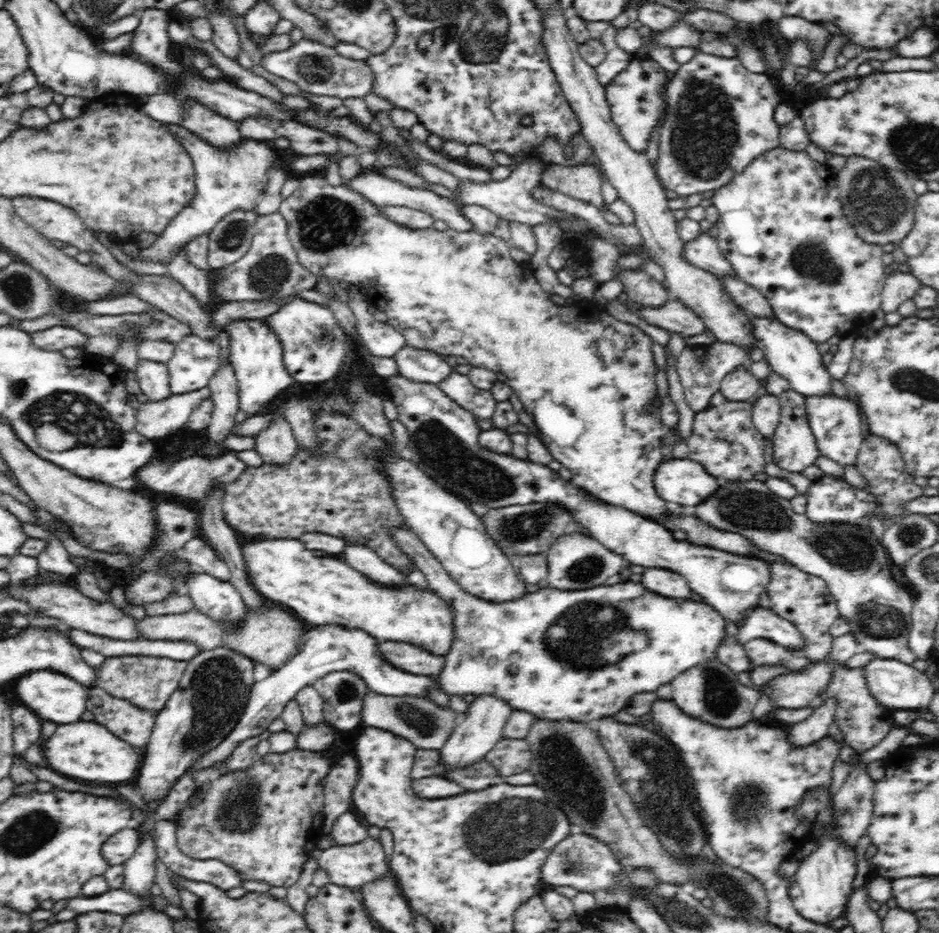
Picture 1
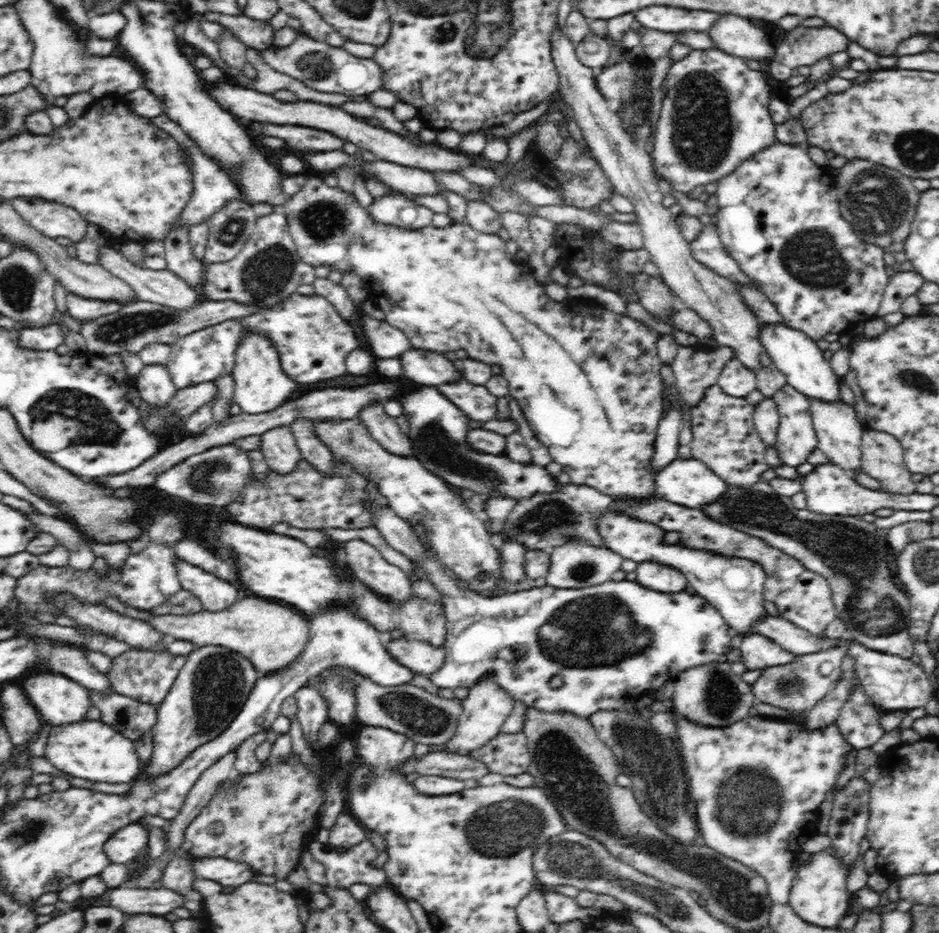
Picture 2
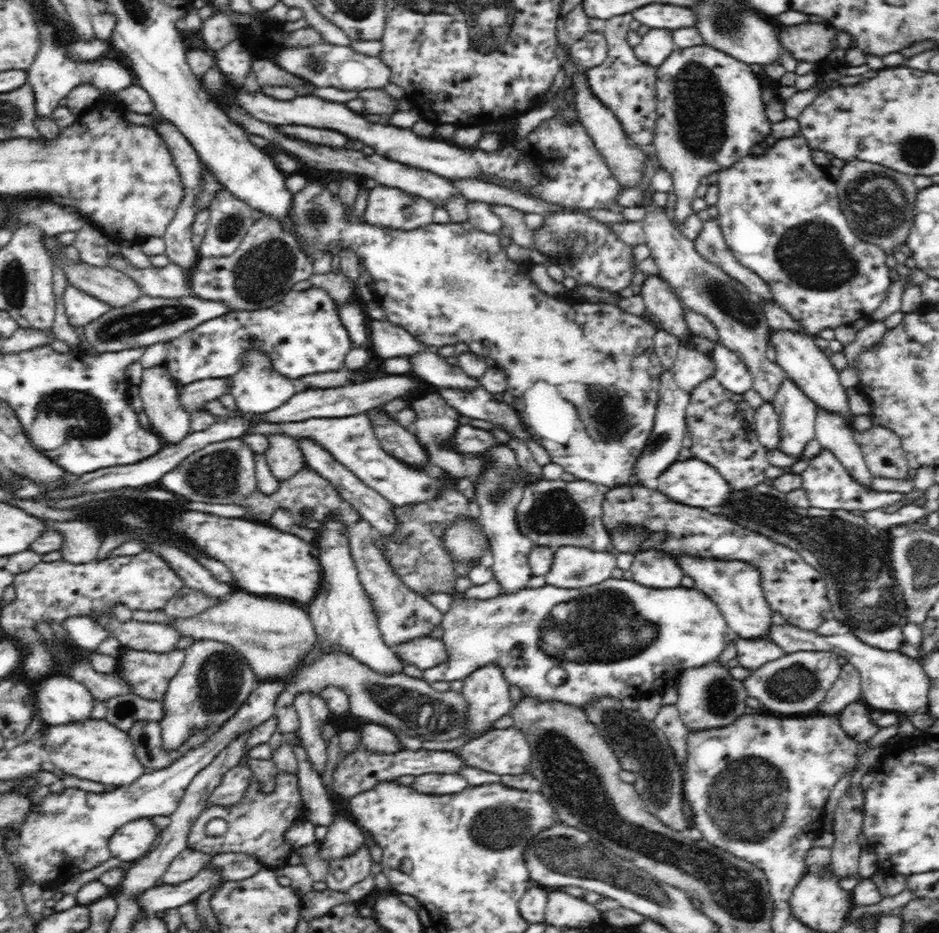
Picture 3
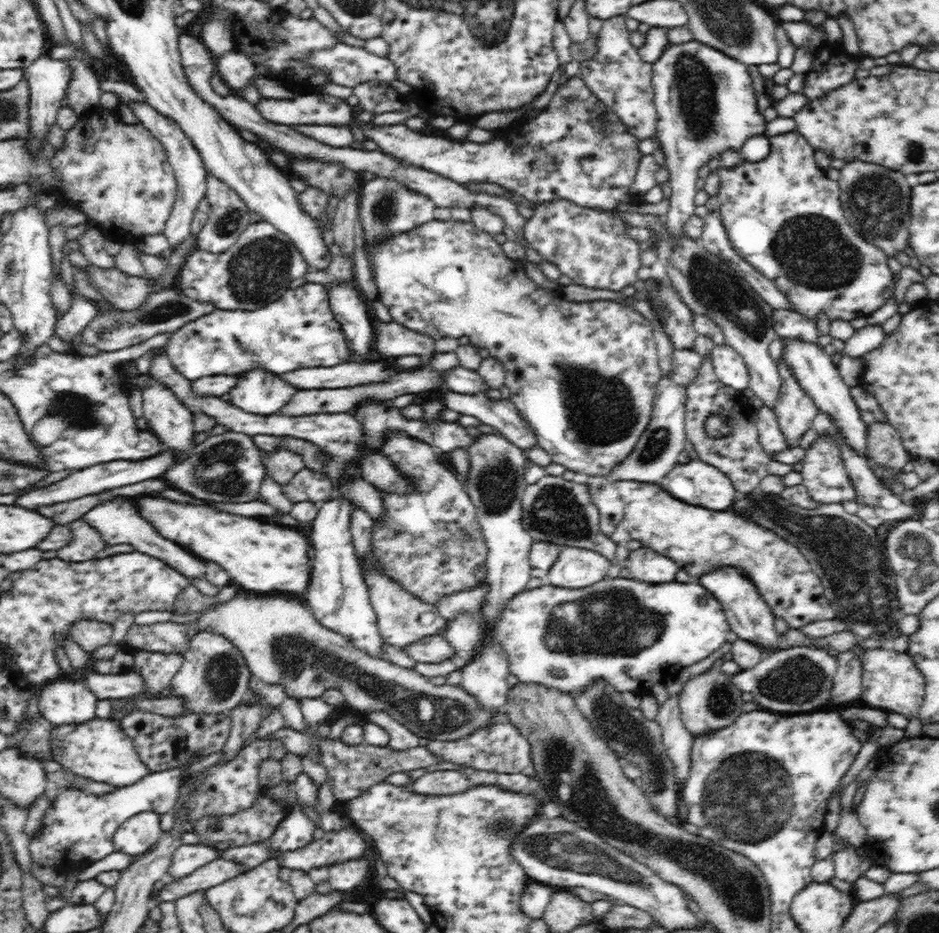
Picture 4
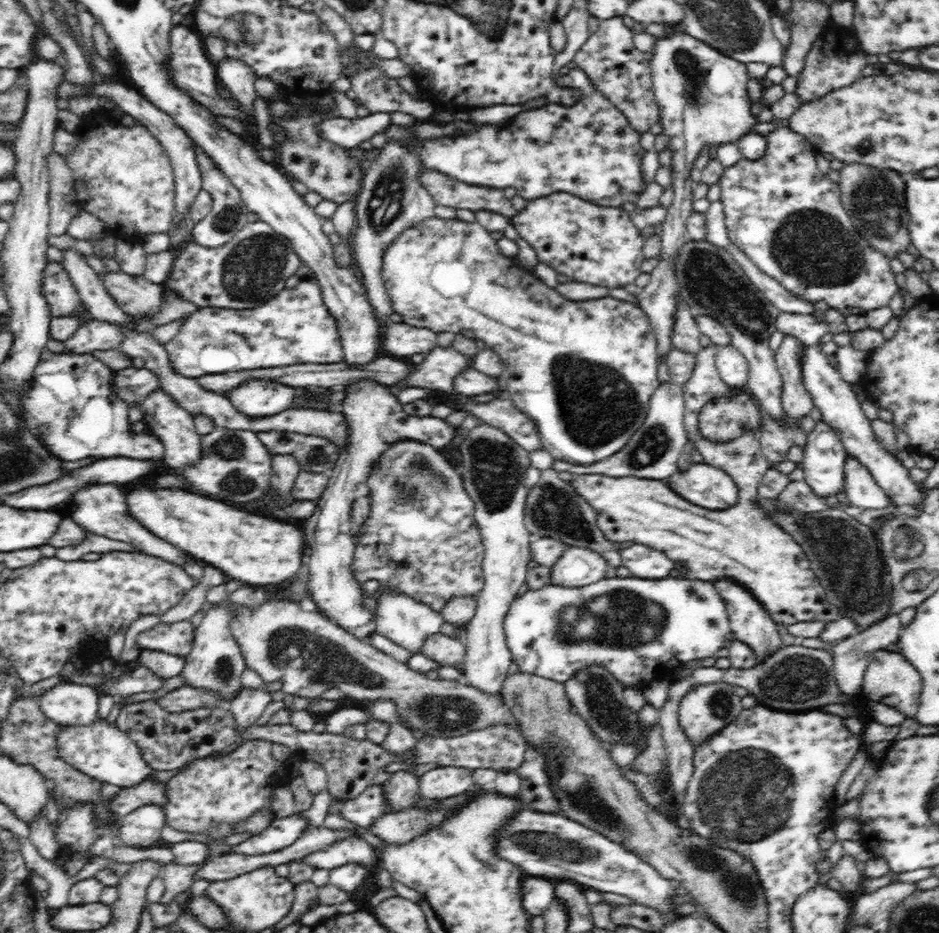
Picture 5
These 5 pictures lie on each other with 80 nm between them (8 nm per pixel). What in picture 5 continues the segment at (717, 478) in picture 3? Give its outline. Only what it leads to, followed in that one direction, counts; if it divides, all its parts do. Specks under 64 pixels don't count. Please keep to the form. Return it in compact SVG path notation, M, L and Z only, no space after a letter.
M694 463L684 472L672 474L666 482L678 496L702 508L722 510L738 502L738 486L734 480L708 463Z

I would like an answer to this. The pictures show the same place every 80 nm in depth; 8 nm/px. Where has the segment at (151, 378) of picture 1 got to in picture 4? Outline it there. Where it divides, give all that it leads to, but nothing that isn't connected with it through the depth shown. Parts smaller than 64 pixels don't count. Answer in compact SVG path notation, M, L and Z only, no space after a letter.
M152 380L143 388L143 417L147 420L148 430L154 433L168 446L170 450L184 452L178 460L192 454L195 444L195 428L193 425L193 412L176 397L172 389L162 385L160 381Z

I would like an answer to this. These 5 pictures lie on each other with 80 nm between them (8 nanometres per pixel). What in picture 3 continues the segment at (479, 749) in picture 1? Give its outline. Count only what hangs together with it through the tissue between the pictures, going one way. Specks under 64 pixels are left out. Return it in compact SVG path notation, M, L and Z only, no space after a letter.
M486 664L482 668L472 672L468 678L462 680L462 693L463 697L468 703L468 712L465 720L465 734L472 734L468 738L476 738L482 736L484 732L494 729L494 722L500 718L509 714L510 708L512 708L513 703L510 699L510 688L509 684L506 682L503 671L499 666L495 664Z

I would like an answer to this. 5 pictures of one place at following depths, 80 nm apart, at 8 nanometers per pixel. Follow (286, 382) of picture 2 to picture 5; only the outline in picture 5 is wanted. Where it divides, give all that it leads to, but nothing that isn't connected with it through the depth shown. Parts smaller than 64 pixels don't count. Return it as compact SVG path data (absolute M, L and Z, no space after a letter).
M249 378L228 391L232 406L255 419L274 416L291 408L297 389L272 380Z

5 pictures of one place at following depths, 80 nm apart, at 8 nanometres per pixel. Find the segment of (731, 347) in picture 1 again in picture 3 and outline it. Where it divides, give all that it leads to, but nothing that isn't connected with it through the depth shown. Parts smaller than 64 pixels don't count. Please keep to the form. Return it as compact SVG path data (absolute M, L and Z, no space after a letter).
M680 346L670 372L676 384L689 395L700 382L715 376L714 361L710 354L689 346Z

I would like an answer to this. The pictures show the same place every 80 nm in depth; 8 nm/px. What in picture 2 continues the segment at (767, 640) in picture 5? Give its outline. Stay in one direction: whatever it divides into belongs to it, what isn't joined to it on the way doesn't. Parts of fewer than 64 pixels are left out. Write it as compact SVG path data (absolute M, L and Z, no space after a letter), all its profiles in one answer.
M606 510L598 518L598 534L602 537L604 545L609 550L622 556L622 559L632 560L636 563L656 562L679 570L686 578L695 594L705 598L724 621L738 632L738 636L748 636L752 626L758 619L764 618L768 613L764 609L765 597L764 580L766 571L762 565L752 560L742 558L730 558L730 556L718 556L704 550L692 550L678 544L666 544L664 542L664 530L656 524L641 522L632 516L619 514L613 510Z

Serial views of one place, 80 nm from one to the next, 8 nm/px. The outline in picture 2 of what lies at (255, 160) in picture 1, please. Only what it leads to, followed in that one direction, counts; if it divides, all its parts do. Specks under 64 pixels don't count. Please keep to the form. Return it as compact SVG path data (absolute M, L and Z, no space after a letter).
M164 114L152 118L150 121L158 126L158 128L169 133L179 143L179 147L184 147L184 149L190 153L189 158L191 158L191 164L193 164L193 192L184 210L182 210L177 216L177 219L173 222L173 228L180 228L180 226L184 226L184 224L192 228L192 226L196 226L196 224L209 221L210 218L212 218L220 208L224 208L228 202L232 202L232 200L239 200L239 202L244 201L242 191L240 191L238 185L232 181L230 173L228 173L224 167L220 167L220 163L218 163L216 159L205 154L203 150L186 135L182 127L178 126L178 123L175 123L168 115Z

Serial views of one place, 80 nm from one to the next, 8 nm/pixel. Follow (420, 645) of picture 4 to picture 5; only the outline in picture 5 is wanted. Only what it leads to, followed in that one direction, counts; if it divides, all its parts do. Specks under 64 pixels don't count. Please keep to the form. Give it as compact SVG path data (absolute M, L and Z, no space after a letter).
M444 634L430 635L420 647L419 653L439 662L444 667L456 667L461 670L466 647L463 638L454 638Z

